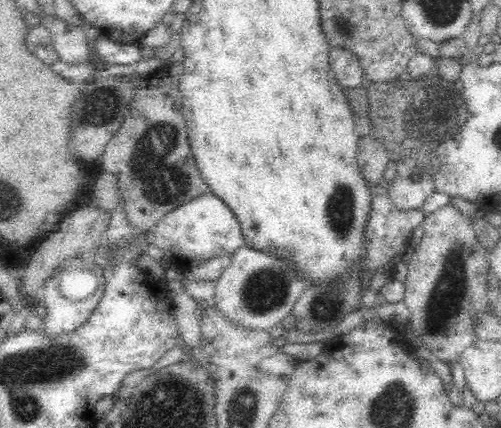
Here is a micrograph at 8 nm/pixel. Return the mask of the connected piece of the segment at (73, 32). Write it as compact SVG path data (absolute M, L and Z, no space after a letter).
M43 16L41 26L51 33L54 49L61 61L75 64L94 56L94 50L89 48L90 40L83 31L82 23L71 25L58 16Z

